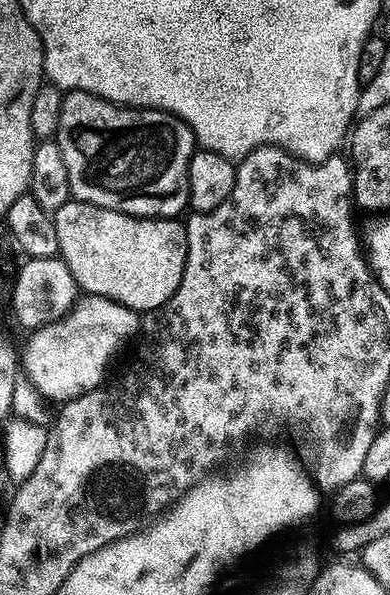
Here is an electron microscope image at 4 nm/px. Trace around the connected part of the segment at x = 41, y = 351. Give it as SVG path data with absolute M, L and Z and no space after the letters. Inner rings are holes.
M100 295L80 298L70 314L56 323L30 332L31 340L21 353L21 367L27 373L26 382L35 386L44 400L76 399L104 382L103 374L111 358L123 347L127 338L141 327L140 312L129 309Z

